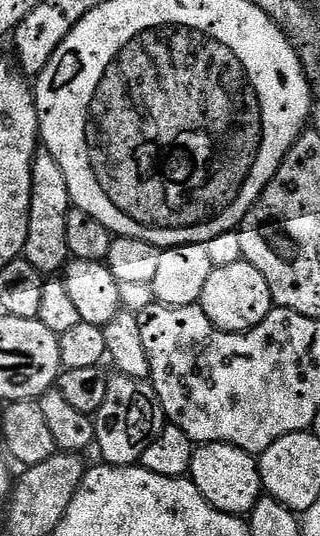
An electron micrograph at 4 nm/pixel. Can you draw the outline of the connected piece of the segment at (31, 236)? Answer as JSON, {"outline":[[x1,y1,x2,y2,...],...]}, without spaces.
{"outline":[[38,150,33,160,33,192,29,201,29,223,25,233,25,249,23,257,42,276,53,277,70,262,69,246,65,237,65,216,71,210,69,191,66,189,65,178,58,169,57,162,48,151]]}

